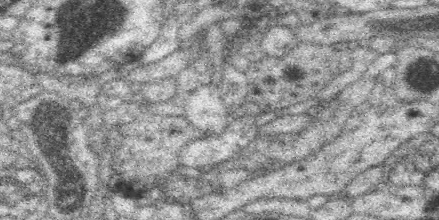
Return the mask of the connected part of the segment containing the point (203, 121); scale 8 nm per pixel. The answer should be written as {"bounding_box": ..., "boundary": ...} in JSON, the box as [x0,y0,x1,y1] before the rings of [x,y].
{"bounding_box":[184,86,228,136],"boundary":[[[200,86],[194,92],[190,92],[184,102],[184,108],[186,108],[186,114],[184,114],[186,120],[194,128],[198,128],[206,134],[218,136],[228,126],[226,106],[224,106],[218,90],[212,86]]]}

